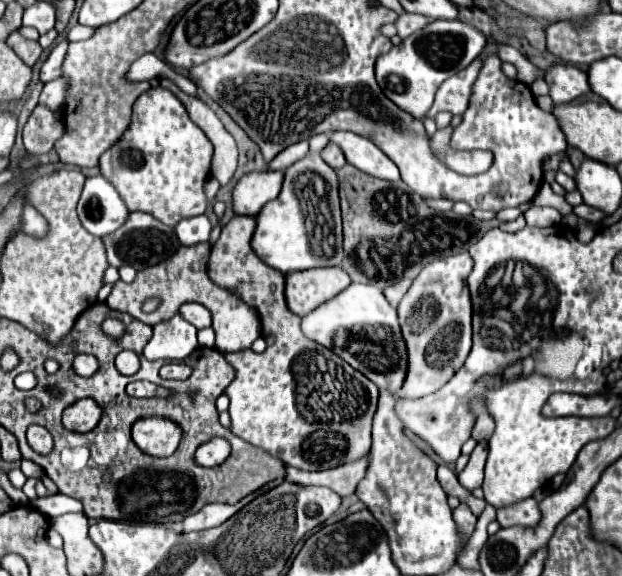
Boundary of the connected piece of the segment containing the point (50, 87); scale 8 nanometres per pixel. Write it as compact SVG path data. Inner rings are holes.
M60 77L56 81L46 83L44 89L42 89L42 95L40 95L40 103L46 103L52 111L62 109L66 93L68 93L68 87L70 87L70 81L66 77Z

